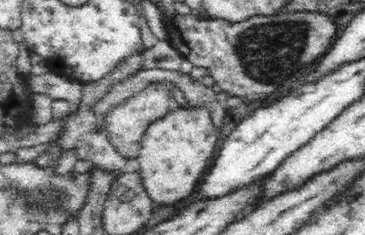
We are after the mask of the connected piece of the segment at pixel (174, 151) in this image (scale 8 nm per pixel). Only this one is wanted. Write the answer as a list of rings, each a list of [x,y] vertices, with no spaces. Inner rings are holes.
[[[206,105],[170,108],[166,115],[150,123],[136,157],[140,163],[138,172],[150,198],[167,208],[182,203],[181,199],[195,190],[198,179],[208,169],[219,137],[220,131]]]

